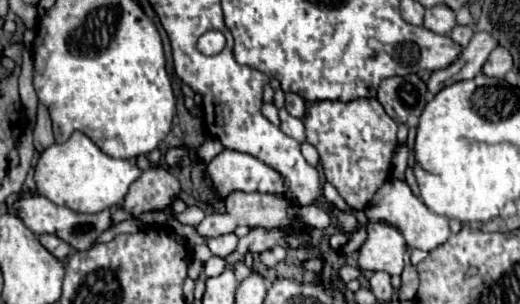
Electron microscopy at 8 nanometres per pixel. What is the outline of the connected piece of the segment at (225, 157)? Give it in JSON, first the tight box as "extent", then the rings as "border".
{"extent":[208,150,286,198],"border":[[[224,150],[208,164],[208,176],[214,192],[226,198],[234,190],[242,192],[280,192],[286,194],[282,176],[250,154]]]}

